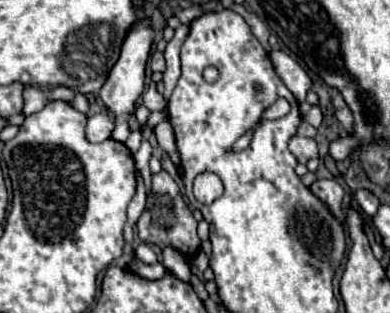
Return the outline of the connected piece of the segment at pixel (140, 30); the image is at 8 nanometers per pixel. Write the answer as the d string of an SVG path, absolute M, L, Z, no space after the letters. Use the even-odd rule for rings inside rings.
M145 19L143 23L135 23L133 29L129 31L123 47L121 47L121 55L119 55L119 61L115 63L115 67L111 69L99 97L101 101L105 103L105 107L113 113L115 117L115 129L111 133L111 139L119 141L119 143L125 143L131 129L129 129L129 119L131 119L131 113L135 111L135 105L141 97L141 93L145 91L145 65L147 65L147 59L149 59L149 53L151 53L151 43L153 43L153 31L149 27L149 19Z

